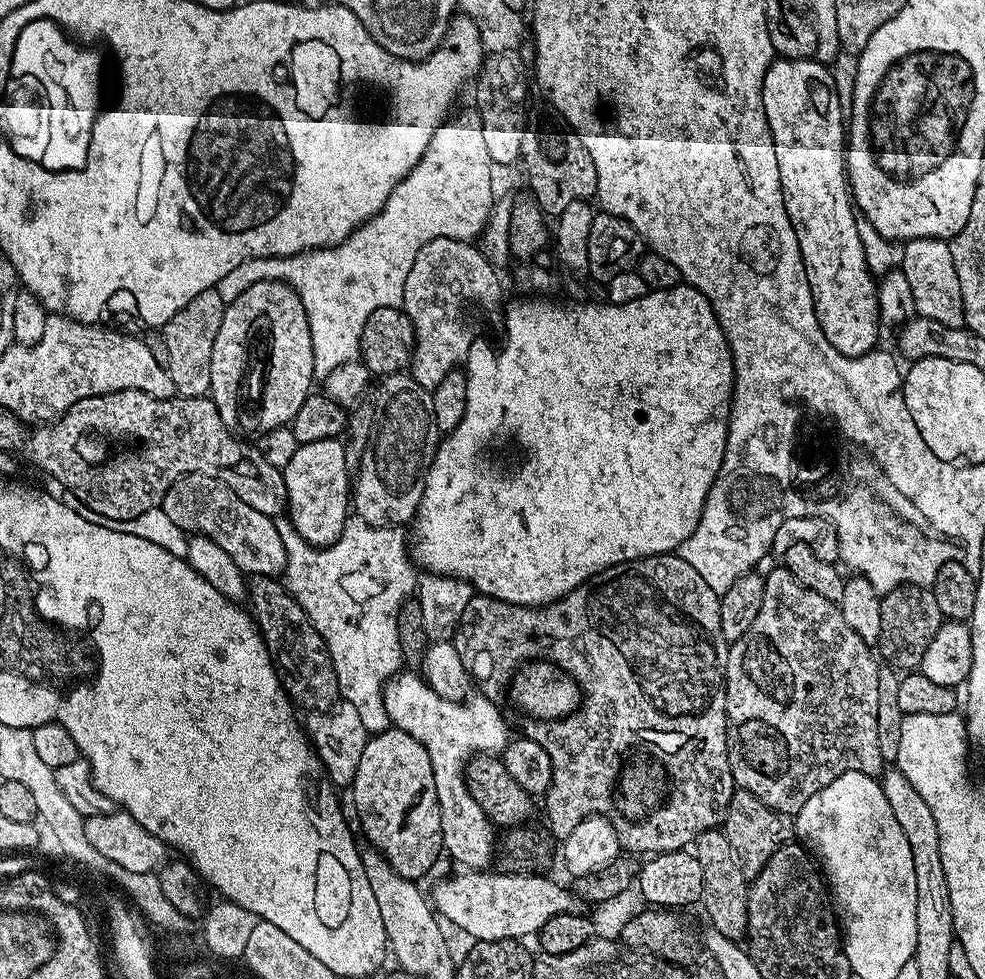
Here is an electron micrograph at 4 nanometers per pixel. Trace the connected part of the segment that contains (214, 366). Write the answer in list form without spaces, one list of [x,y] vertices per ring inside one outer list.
[[[280,280],[254,282],[250,290],[242,290],[234,302],[226,305],[222,314],[222,327],[218,329],[218,338],[214,338],[214,354],[210,354],[210,398],[216,403],[224,424],[235,425],[237,429],[245,428],[254,434],[291,425],[294,414],[298,414],[302,402],[306,402],[313,391],[312,380],[315,376],[310,322],[306,318],[302,298],[298,298],[292,287]]]

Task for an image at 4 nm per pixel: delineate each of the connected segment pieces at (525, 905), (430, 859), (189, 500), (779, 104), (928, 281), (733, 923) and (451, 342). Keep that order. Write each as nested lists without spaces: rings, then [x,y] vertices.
[[[464,870],[461,876],[452,876],[444,880],[433,892],[430,892],[430,900],[435,911],[445,921],[449,920],[456,928],[461,928],[466,935],[477,940],[520,940],[524,936],[535,937],[554,914],[563,912],[580,912],[581,901],[567,887],[555,884],[547,880],[544,874],[513,874],[503,870]]]
[[[391,726],[384,732],[369,735],[350,795],[360,828],[368,839],[365,841],[377,848],[402,878],[423,881],[423,876],[444,852],[438,790],[434,790],[434,770],[426,746],[401,728]]]
[[[206,474],[180,476],[166,490],[162,505],[166,518],[186,534],[199,534],[210,538],[234,558],[245,574],[279,577],[286,566],[286,548],[276,529],[277,521],[266,514],[258,514],[254,506],[246,506],[230,486]]]
[[[773,59],[762,82],[762,106],[778,158],[778,174],[782,182],[782,198],[786,214],[794,226],[800,243],[806,278],[814,298],[818,326],[824,337],[844,356],[864,356],[877,347],[882,325],[876,297],[877,281],[866,266],[862,254],[862,238],[858,238],[857,209],[848,187],[846,167],[846,113],[838,106],[838,94],[831,71],[817,59]]]
[[[918,238],[907,241],[904,244],[902,270],[910,282],[910,290],[914,294],[914,306],[919,315],[934,322],[942,322],[942,326],[965,327],[962,290],[958,286],[958,270],[954,270],[952,245],[948,240]]]
[[[712,829],[704,831],[696,837],[694,841],[694,854],[698,858],[702,869],[703,878],[703,898],[701,900],[701,909],[704,908],[712,925],[711,929],[722,934],[723,937],[730,938],[731,941],[739,943],[747,937],[749,922],[749,896],[748,896],[748,878],[741,872],[740,864],[733,854],[729,840],[721,829]]]
[[[434,238],[434,242],[426,242],[422,250],[418,250],[418,258],[414,258],[414,266],[410,266],[410,274],[406,274],[406,290],[402,311],[410,318],[416,335],[416,345],[412,351],[410,375],[426,389],[433,389],[468,359],[468,351],[487,322],[488,316],[499,321],[502,316],[500,304],[500,276],[498,268],[481,252],[475,243],[454,238]]]

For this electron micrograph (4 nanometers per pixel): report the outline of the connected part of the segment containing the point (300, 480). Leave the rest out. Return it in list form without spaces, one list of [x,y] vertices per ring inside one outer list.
[[[344,440],[301,444],[282,471],[288,495],[287,519],[306,543],[327,548],[340,537],[350,515],[350,470],[346,466]]]

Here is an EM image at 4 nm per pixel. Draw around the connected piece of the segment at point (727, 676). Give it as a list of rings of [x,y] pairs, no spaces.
[[[777,566],[772,573],[764,576],[764,593],[762,594],[762,610],[758,610],[758,618],[742,638],[735,640],[728,649],[728,661],[724,667],[724,689],[726,690],[726,710],[728,711],[728,761],[732,778],[737,789],[754,794],[766,806],[776,812],[795,814],[818,794],[834,778],[847,772],[861,772],[867,776],[879,777],[885,771],[886,763],[882,758],[878,742],[878,672],[880,664],[877,657],[872,657],[873,649],[862,640],[846,624],[839,603],[822,598],[822,594],[814,594],[814,590],[806,590],[787,568]]]

